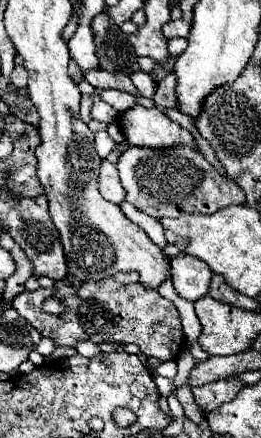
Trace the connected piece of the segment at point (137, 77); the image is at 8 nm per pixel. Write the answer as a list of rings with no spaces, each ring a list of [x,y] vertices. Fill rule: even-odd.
[[[136,71],[130,75],[132,83],[138,87],[138,91],[144,95],[144,97],[152,97],[156,93],[156,81],[150,73],[144,73],[144,71]]]

